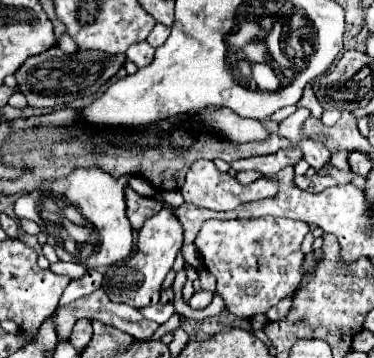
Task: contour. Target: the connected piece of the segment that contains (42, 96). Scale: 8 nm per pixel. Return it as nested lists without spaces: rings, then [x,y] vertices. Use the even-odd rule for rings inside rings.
[[[58,46],[28,58],[18,70],[16,80],[20,92],[26,96],[28,106],[32,108],[52,108],[66,106],[76,98],[86,98],[98,92],[126,62],[126,58],[110,58],[106,54],[94,52],[76,52],[74,56],[64,54]]]

